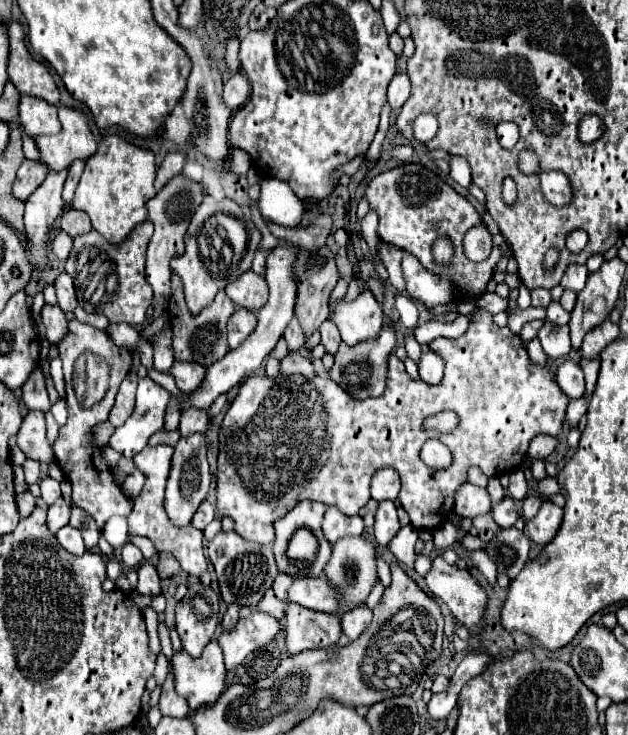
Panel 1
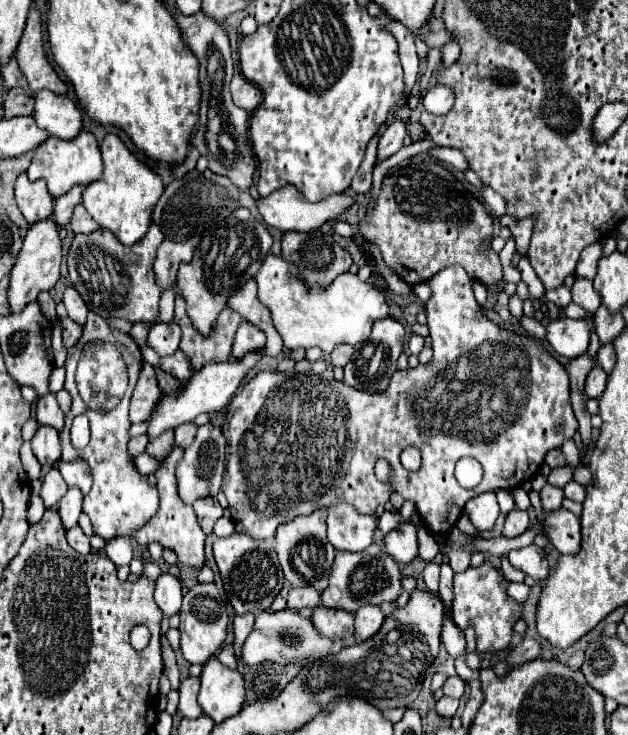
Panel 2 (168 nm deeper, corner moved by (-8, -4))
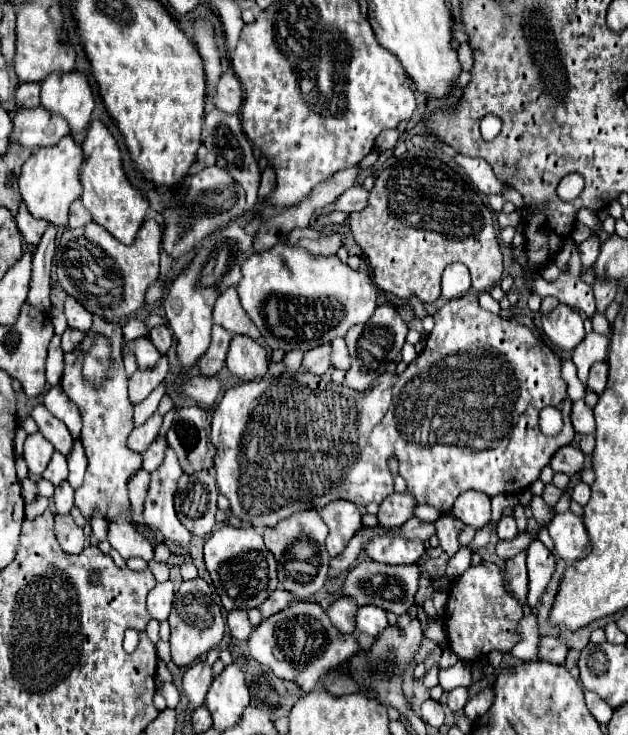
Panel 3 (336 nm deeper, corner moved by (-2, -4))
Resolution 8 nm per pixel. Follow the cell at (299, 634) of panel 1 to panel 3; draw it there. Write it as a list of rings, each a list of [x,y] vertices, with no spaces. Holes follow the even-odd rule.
[[[347,597],[337,599],[335,603],[331,603],[327,607],[327,615],[331,619],[331,623],[341,631],[341,633],[353,633],[355,631],[355,613],[359,607],[355,607],[355,603]]]

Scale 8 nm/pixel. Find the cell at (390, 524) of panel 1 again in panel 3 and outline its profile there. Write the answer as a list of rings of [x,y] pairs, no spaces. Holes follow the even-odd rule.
[[[377,535],[371,539],[371,543],[365,545],[365,553],[379,563],[409,565],[415,563],[425,553],[425,545],[419,539]]]

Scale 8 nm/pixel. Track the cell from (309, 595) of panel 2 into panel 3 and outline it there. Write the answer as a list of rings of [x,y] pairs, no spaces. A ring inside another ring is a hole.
[[[277,589],[259,609],[263,613],[263,617],[269,617],[269,615],[275,615],[279,611],[283,611],[285,607],[289,607],[293,601],[293,593],[285,591],[285,589]]]

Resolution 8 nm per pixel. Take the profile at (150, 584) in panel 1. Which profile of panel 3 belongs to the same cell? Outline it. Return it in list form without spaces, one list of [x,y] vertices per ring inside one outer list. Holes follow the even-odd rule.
[[[165,581],[165,583],[157,583],[149,595],[147,595],[147,611],[153,619],[157,621],[165,621],[171,613],[173,607],[173,583]]]

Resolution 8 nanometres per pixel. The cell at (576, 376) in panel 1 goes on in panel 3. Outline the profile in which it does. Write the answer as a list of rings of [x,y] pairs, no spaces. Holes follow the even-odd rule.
[[[595,363],[589,371],[589,379],[587,379],[587,389],[595,391],[595,393],[603,393],[607,383],[607,363]]]

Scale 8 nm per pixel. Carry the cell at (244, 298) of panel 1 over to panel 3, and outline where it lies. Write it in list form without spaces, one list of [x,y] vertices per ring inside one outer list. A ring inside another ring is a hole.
[[[229,287],[219,295],[219,299],[213,307],[213,323],[225,327],[227,331],[231,331],[235,335],[249,335],[253,339],[261,337],[259,329],[255,327],[251,317],[241,307],[237,287]]]

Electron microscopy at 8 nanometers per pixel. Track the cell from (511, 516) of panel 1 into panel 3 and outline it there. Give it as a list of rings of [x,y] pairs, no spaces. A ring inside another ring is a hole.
[[[503,515],[501,517],[501,521],[497,523],[497,535],[499,535],[499,539],[513,539],[515,535],[519,533],[519,529],[517,529],[517,525],[515,525],[515,519],[511,517],[511,515]]]

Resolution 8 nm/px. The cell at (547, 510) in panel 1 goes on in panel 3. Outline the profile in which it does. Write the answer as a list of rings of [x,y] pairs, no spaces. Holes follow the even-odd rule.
[[[571,511],[555,515],[547,529],[551,539],[555,541],[555,551],[563,561],[571,563],[583,559],[591,551],[583,519],[573,515]]]

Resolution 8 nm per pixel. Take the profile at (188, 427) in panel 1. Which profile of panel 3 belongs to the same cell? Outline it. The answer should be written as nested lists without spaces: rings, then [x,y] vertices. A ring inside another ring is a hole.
[[[159,435],[159,437],[151,443],[151,447],[143,453],[143,469],[145,469],[145,471],[149,471],[149,473],[151,473],[151,471],[155,471],[155,469],[163,463],[167,447],[169,447],[167,437]]]

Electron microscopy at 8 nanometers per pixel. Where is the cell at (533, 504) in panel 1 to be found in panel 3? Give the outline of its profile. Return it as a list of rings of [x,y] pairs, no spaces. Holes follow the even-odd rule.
[[[549,483],[549,485],[545,485],[541,497],[543,497],[543,501],[545,501],[549,507],[553,507],[553,505],[557,503],[557,499],[561,497],[561,489],[557,489],[553,483]]]

